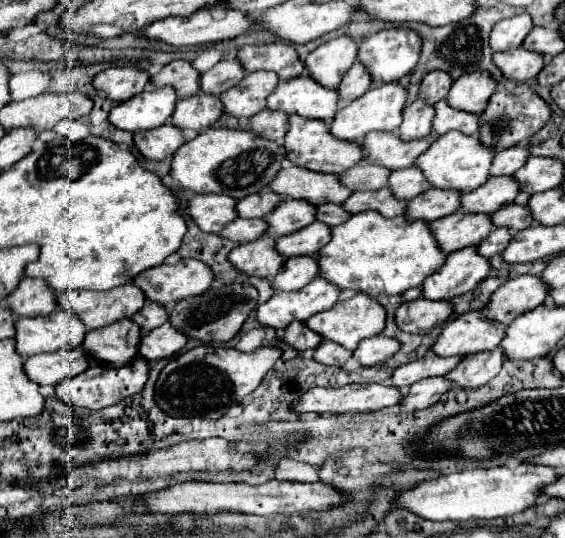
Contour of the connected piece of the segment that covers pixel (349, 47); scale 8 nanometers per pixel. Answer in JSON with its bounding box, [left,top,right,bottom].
[304,37,358,91]

